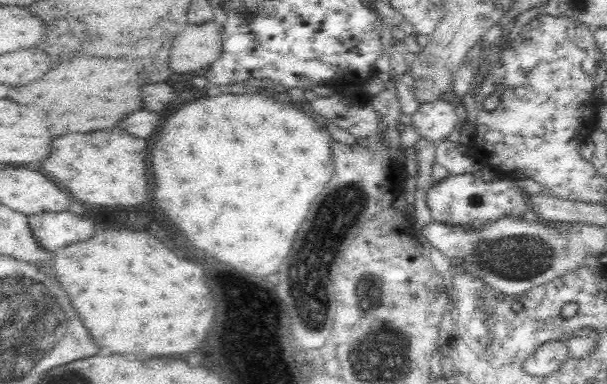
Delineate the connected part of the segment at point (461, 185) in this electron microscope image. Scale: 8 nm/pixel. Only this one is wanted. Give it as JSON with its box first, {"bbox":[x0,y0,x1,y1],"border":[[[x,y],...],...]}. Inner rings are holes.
{"bbox":[425,173,547,228],"border":[[[471,173],[449,175],[427,188],[425,203],[433,221],[449,226],[471,226],[481,228],[486,222],[498,219],[503,215],[511,215],[517,219],[527,221],[547,221],[540,218],[527,207],[525,190],[514,184],[511,177],[501,177],[493,182],[483,182],[480,178],[473,178]]]}

